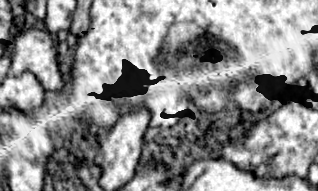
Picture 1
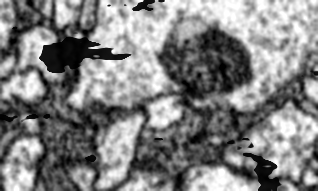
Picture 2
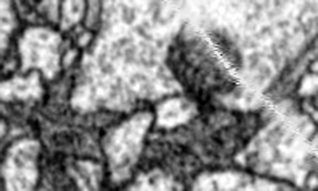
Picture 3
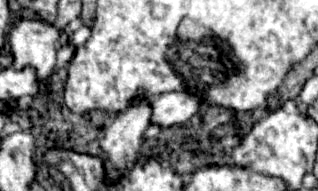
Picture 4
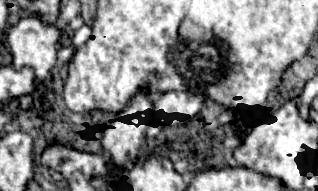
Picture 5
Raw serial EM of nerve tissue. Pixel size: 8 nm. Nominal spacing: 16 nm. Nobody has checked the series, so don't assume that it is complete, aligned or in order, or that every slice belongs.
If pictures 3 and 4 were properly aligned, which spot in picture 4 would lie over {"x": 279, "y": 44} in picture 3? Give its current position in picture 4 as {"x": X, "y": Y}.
{"x": 283, "y": 47}

